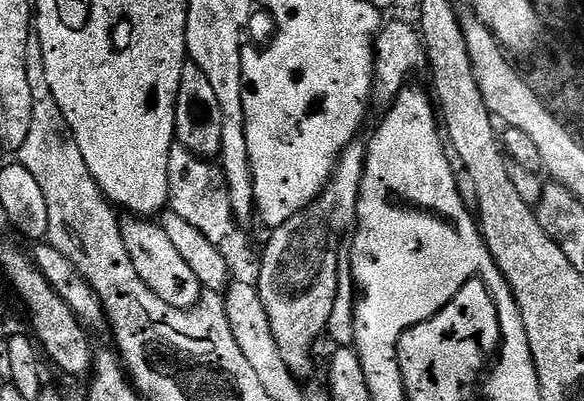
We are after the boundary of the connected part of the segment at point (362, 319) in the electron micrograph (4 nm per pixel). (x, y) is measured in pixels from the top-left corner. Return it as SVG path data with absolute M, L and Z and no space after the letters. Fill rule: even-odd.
M408 92L393 102L393 109L386 114L385 121L377 128L377 133L367 141L360 195L357 197L357 221L352 233L353 276L361 287L361 301L353 312L352 343L358 358L361 359L365 376L393 376L373 372L394 372L397 368L397 340L400 336L409 328L429 319L431 310L438 310L451 303L457 296L459 286L463 286L464 280L471 276L469 264L461 253L465 244L456 230L448 224L449 220L433 220L433 216L425 216L425 212L421 212L421 202L407 196L399 196L399 186L403 180L399 178L401 166L403 160L407 160L405 150L413 150L413 140L425 138L429 128L439 128L438 117L433 117L434 105L431 100L429 105L429 100L423 93Z

